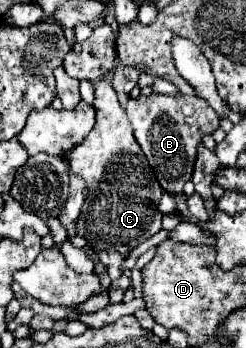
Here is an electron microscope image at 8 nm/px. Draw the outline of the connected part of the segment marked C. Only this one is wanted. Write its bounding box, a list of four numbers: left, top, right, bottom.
[67,81,163,257]

